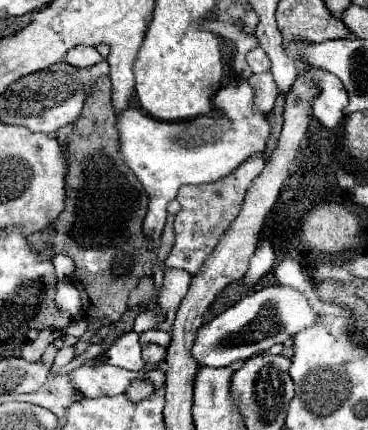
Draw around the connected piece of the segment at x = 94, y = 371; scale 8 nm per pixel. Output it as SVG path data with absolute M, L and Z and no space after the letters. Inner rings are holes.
M80 366L70 372L70 378L74 384L78 384L78 390L84 396L104 396L104 394L124 394L132 380L144 378L150 380L156 388L164 384L164 372L162 370L146 370L146 372L130 372L116 366Z

